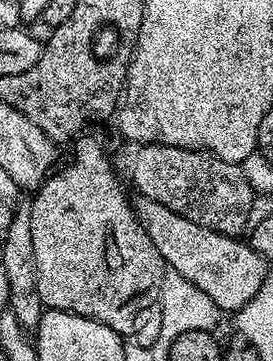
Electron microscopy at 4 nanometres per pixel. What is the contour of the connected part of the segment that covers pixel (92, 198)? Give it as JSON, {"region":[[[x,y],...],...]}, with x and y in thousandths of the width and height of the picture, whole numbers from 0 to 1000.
{"region":[[[308,380],[282,385],[300,391],[264,393],[267,438],[242,452],[238,471],[198,476],[165,499],[117,537],[121,568],[103,571],[143,828],[165,856],[286,867],[469,928],[513,906],[513,878],[579,842],[612,737],[582,695],[568,695],[568,673],[538,662],[538,640],[524,640],[509,618],[476,537],[458,537],[396,429],[370,416],[363,393]]]}

